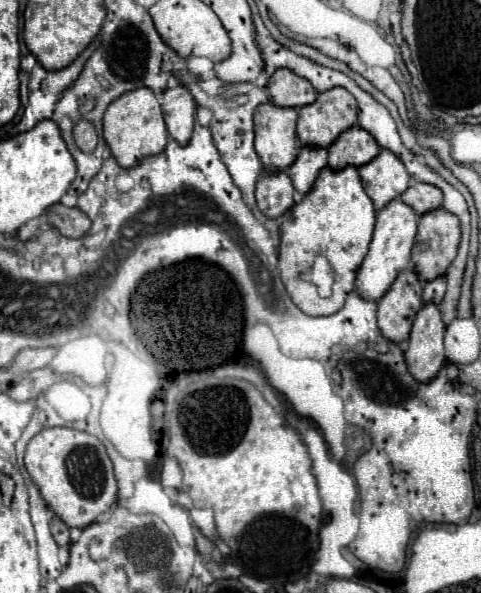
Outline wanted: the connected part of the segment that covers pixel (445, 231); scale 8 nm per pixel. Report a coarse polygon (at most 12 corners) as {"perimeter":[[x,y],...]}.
{"perimeter":[[439,208],[421,216],[411,252],[425,282],[457,256],[459,220]]}

